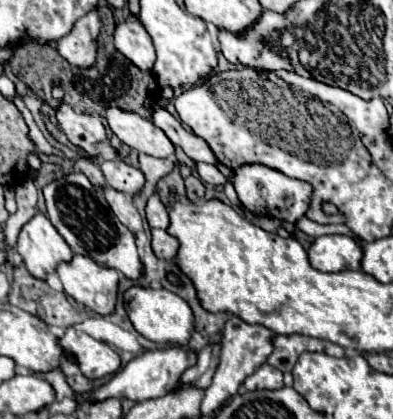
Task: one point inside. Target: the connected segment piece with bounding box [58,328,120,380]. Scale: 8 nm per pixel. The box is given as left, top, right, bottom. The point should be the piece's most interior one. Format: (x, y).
(95, 359)

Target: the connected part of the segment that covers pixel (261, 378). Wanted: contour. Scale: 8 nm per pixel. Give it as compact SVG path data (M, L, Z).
M262 364L244 380L246 390L278 390L282 386L282 372L270 364Z

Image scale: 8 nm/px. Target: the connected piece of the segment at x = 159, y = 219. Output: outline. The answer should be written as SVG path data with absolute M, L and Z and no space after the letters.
M158 196L148 198L146 220L148 220L150 228L166 228L168 226L168 212L166 212L166 206L158 200Z

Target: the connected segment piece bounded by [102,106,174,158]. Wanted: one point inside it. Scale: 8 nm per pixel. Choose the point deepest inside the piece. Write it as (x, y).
(139, 133)

